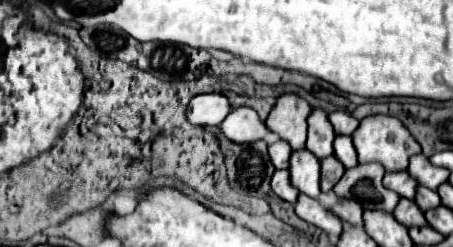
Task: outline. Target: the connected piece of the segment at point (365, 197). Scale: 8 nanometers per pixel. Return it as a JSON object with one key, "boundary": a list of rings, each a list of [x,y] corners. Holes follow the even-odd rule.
{"boundary":[[[358,163],[346,169],[344,177],[334,185],[338,197],[358,199],[364,209],[382,209],[392,213],[400,197],[382,185],[384,167],[380,163]],[[372,171],[372,173],[368,173]]]}

